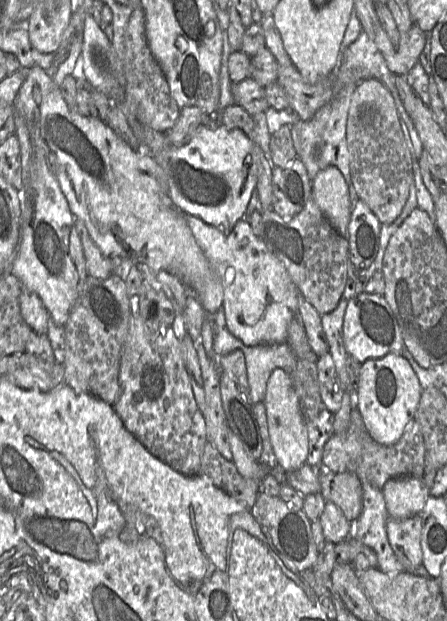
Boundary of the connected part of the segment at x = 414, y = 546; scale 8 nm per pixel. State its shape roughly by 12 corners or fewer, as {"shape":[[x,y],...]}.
{"shape":[[420,514],[386,523],[387,537],[407,570],[422,566]]}

